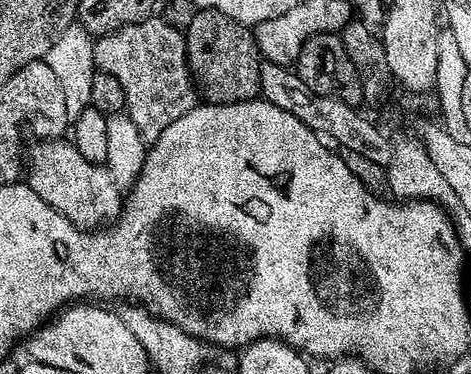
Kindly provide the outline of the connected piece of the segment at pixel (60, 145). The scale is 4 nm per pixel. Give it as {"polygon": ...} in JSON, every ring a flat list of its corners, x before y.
{"polygon":[[37,140,27,150,27,185,47,204,58,210,82,230,90,232,112,223,123,209,123,187,111,176,108,165,87,160,69,140]]}

